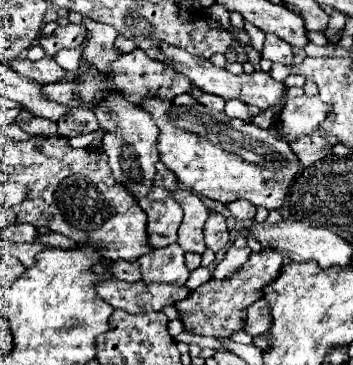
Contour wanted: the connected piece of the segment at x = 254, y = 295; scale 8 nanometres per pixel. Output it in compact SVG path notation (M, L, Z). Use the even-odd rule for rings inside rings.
M262 248L260 252L252 252L244 268L236 272L236 276L230 276L228 280L208 280L200 288L192 290L192 294L186 300L180 300L176 304L180 312L180 320L186 330L194 334L208 334L208 336L230 336L236 330L242 330L244 316L246 316L246 306L258 300L260 288L276 280L280 276L284 264L284 254L276 248Z

